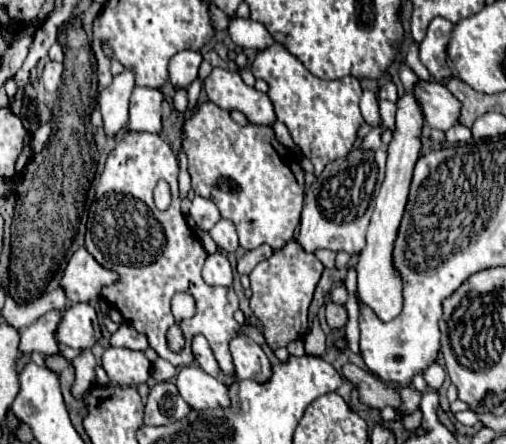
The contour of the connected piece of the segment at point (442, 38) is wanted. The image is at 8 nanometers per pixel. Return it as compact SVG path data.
M434 17L428 25L426 37L420 43L420 61L426 65L434 79L450 77L448 67L448 43L454 31L454 23L442 17Z

